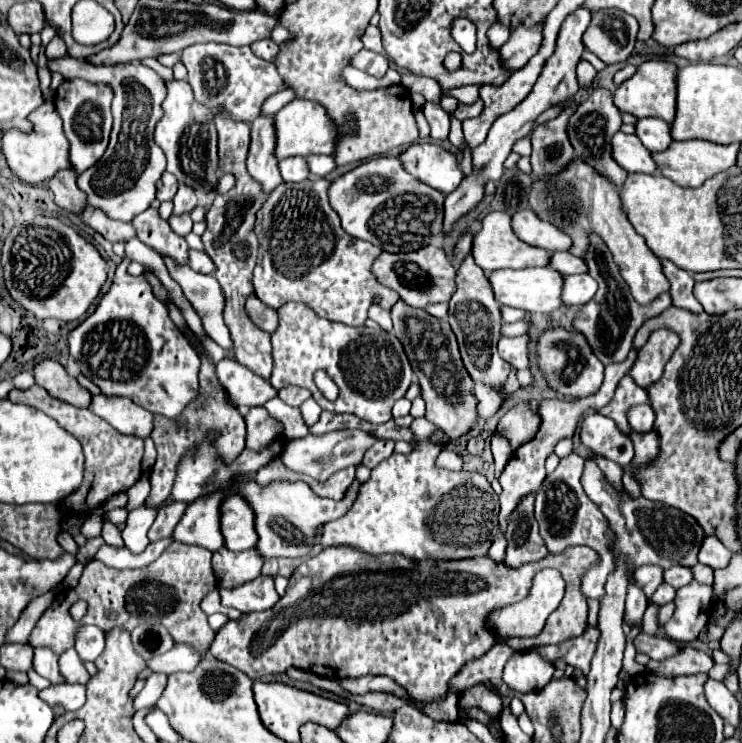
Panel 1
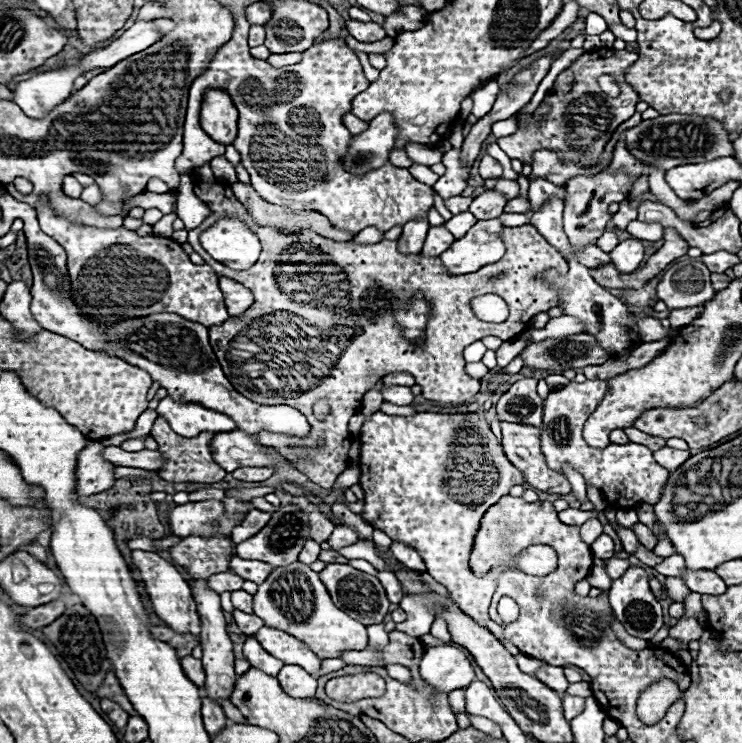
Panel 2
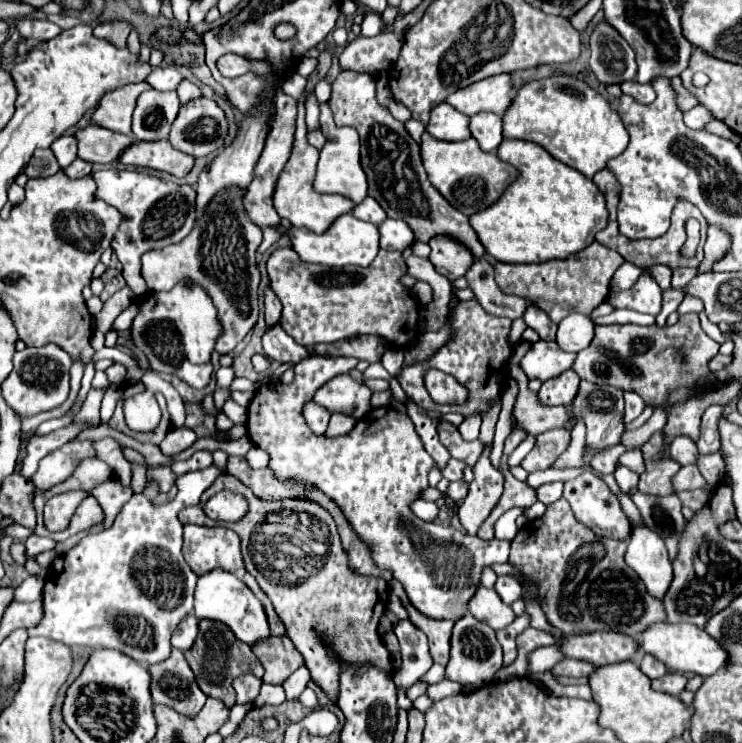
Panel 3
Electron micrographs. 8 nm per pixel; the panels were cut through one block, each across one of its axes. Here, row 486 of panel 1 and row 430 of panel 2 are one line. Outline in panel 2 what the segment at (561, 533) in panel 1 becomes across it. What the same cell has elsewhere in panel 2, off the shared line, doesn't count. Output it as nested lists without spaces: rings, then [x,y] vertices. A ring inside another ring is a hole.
[[[586,380],[582,384],[570,382],[560,390],[552,390],[544,398],[544,414],[540,426],[540,442],[542,452],[546,458],[548,468],[564,474],[564,466],[572,466],[578,470],[588,486],[594,486],[602,492],[608,504],[618,504],[622,498],[622,508],[634,508],[642,502],[656,504],[660,500],[660,490],[664,482],[668,482],[668,470],[662,468],[654,458],[652,452],[642,444],[616,445],[610,444],[604,450],[592,450],[582,438],[584,420],[596,410],[600,400],[606,394],[604,380]]]

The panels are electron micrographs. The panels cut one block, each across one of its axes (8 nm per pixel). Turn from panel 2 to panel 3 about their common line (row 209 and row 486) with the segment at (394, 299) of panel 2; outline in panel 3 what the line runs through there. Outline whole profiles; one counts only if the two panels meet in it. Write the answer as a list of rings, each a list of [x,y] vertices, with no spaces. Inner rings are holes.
[[[220,474],[214,484],[204,490],[202,502],[222,490],[246,498],[246,516],[238,522],[228,522],[226,528],[232,528],[240,536],[246,570],[270,598],[276,614],[286,626],[286,636],[304,656],[304,666],[310,670],[312,682],[330,698],[330,702],[338,702],[344,664],[374,666],[390,674],[390,652],[378,634],[388,584],[384,580],[356,576],[348,568],[346,552],[342,550],[332,516],[310,500],[258,500],[230,474]]]

